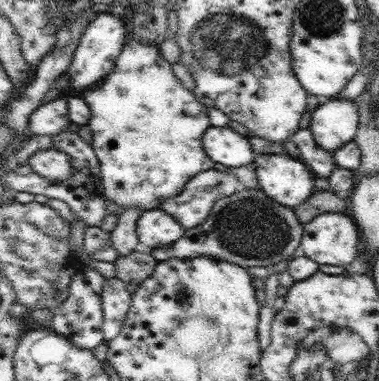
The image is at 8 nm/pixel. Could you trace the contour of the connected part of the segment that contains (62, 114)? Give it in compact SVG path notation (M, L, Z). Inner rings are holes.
M56 98L40 104L29 117L28 130L34 135L57 135L65 130L71 120L68 118L67 99Z

